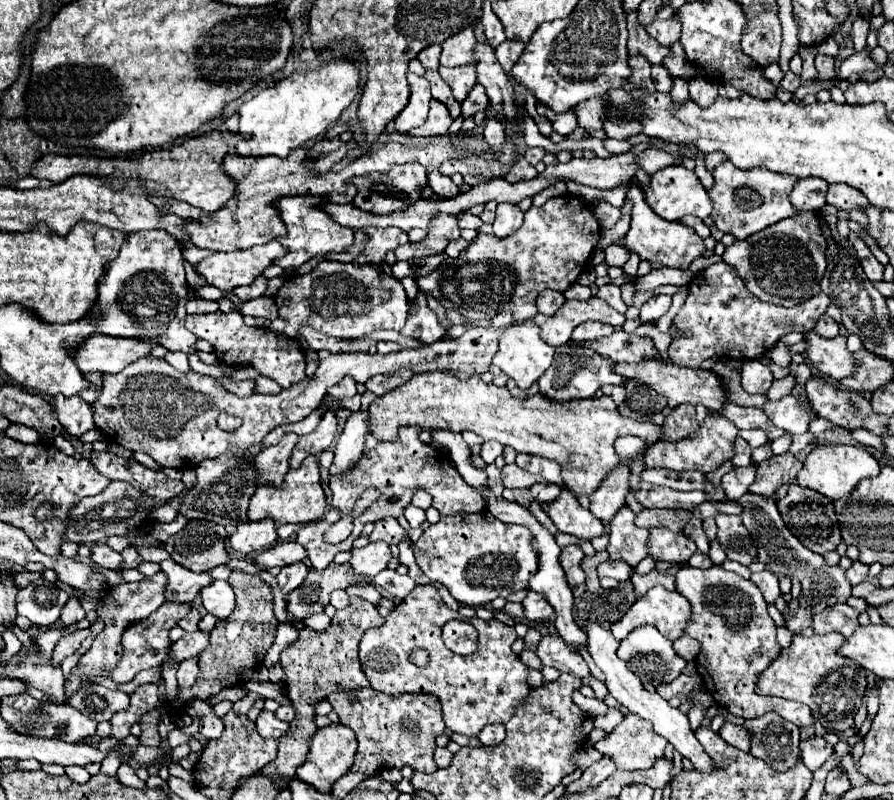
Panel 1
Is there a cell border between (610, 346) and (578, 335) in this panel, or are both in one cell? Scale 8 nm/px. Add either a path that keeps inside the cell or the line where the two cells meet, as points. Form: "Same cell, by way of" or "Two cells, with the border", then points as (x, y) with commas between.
Two cells, with the border (583, 345), (584, 343), (595, 341), (596, 339), (602, 339), (602, 337), (609, 337), (615, 331)

